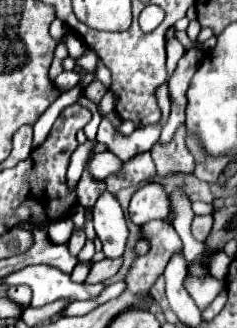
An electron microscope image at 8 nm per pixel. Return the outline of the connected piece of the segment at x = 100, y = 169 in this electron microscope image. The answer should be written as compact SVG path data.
M111 151L105 153L95 153L89 163L87 163L87 171L91 173L93 179L105 179L113 173L117 173L121 169L121 159L117 155L113 155Z

